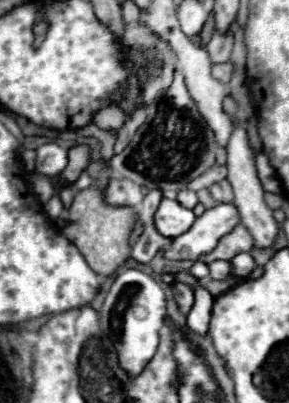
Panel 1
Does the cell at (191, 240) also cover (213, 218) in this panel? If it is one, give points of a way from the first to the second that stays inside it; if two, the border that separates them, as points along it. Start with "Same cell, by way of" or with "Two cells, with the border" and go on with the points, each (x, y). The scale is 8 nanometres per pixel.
Same cell, by way of (195, 233)

